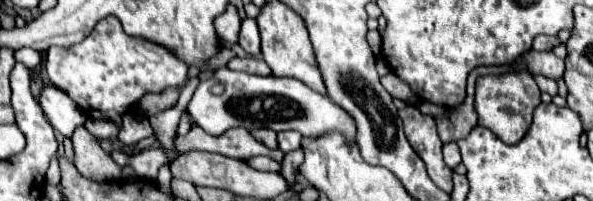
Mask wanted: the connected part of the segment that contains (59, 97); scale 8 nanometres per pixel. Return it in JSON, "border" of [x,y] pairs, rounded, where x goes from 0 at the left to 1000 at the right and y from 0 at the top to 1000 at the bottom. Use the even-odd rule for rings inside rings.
{"border":[[[73,423],[66,522],[73,532],[83,612],[113,692],[120,692],[123,652],[143,612],[143,562],[123,522],[113,463],[103,463],[103,443],[89,423]]]}

